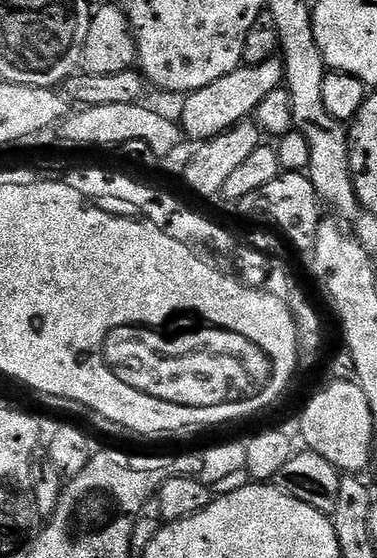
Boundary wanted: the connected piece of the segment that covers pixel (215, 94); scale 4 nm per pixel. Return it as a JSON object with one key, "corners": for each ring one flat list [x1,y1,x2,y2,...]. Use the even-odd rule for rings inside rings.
{"corners":[[279,59,240,67,229,75,221,75,217,83,209,83,209,87,201,87,182,98,183,110,177,116,182,136,192,137,192,142,202,143,221,135,229,127,248,120,258,110,259,104,283,84,283,63]]}

